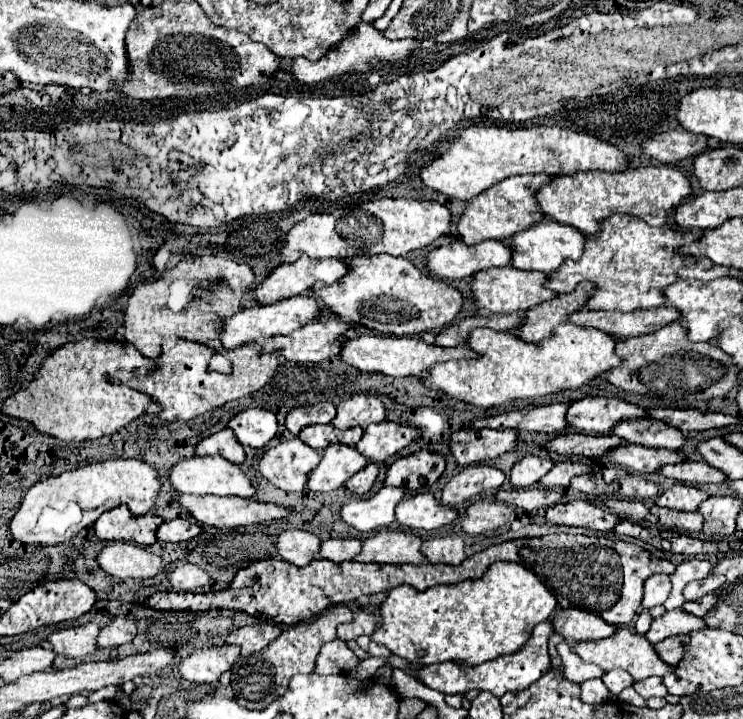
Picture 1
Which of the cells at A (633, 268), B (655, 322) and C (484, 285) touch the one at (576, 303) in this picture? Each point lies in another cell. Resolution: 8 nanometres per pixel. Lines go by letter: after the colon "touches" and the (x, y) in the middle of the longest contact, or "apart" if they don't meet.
A: touches (575, 287)
B: touches (573, 312)
C: touches (538, 304)

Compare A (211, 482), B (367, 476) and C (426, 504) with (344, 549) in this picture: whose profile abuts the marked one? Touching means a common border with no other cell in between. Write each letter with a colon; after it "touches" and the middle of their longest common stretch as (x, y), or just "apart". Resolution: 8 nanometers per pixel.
A: apart
B: apart
C: apart

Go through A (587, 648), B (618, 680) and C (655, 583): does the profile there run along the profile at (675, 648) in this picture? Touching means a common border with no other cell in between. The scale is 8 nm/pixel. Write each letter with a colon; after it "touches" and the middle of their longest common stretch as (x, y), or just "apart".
A: touches (661, 659)
B: apart
C: apart

